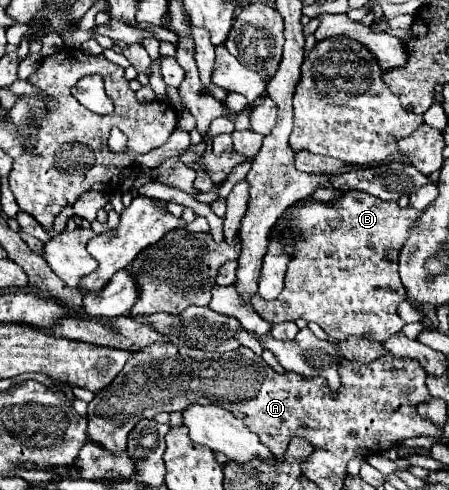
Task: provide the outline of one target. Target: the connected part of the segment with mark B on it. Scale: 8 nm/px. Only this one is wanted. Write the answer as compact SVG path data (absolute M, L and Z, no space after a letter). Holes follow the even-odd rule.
M349 190L337 196L333 202L301 200L281 214L273 224L271 232L283 236L283 248L291 254L289 268L285 274L285 288L275 300L263 300L253 296L251 304L255 312L269 324L279 324L285 320L307 320L319 324L329 340L341 342L347 336L369 336L379 342L389 340L397 334L407 322L397 314L397 304L405 298L405 288L399 278L399 252L403 248L403 238L409 234L421 212L415 208L401 208L397 202L381 202L371 194L361 190ZM293 234L301 234L303 240L293 240Z

